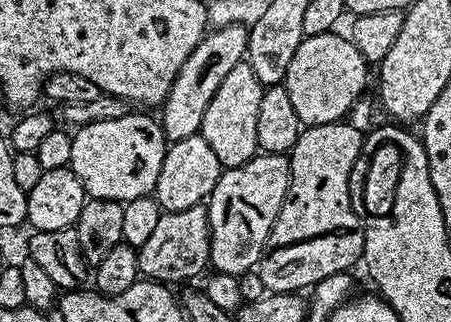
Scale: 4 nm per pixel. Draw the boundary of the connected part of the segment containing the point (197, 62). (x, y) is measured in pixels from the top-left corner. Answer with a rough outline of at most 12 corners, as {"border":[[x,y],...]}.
{"border":[[245,25],[214,27],[160,106],[167,142],[199,132],[246,56]]}

